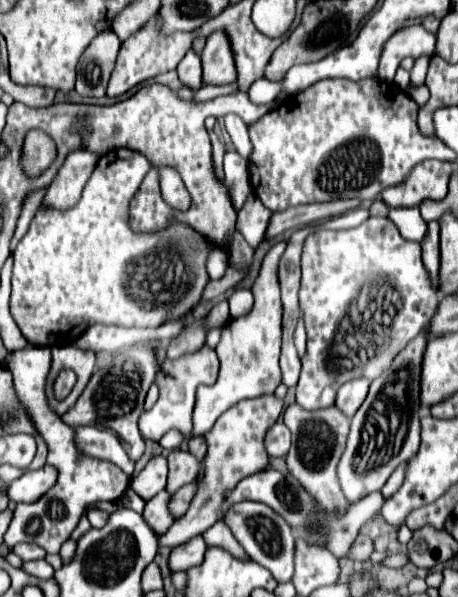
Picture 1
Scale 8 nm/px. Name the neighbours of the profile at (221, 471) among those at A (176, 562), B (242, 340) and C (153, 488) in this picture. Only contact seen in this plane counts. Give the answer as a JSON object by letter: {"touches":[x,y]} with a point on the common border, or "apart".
{"A":{"touches":[186,541]},"B":{"touches":[235,404]},"C":"apart"}

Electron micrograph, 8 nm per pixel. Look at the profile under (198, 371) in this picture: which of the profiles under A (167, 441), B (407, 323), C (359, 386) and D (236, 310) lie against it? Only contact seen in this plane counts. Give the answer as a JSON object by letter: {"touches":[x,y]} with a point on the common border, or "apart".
{"A":{"touches":[176,430]},"B":"apart","C":"apart","D":"apart"}

